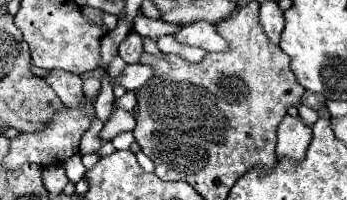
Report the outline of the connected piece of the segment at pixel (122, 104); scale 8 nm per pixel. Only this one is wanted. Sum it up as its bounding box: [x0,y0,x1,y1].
[114,90,137,111]

